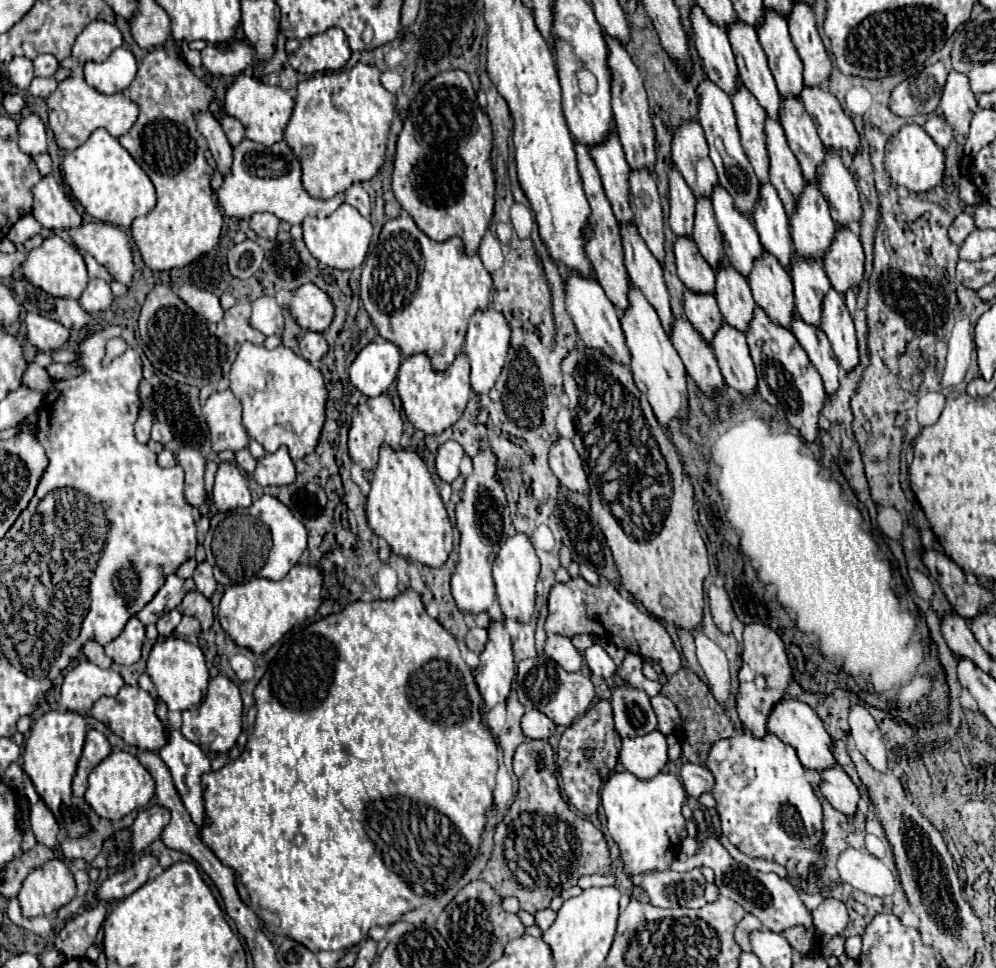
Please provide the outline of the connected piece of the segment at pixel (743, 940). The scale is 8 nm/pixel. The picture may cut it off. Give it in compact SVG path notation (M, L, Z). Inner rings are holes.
M746 915L734 929L734 941L742 947L742 951L750 951L752 949L750 941L748 941L748 933L752 929L762 929L760 921L756 921L756 917L752 917L752 915Z

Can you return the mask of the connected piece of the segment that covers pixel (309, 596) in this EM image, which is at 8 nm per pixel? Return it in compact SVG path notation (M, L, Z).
M306 563L296 565L280 581L252 579L246 585L232 585L224 591L218 607L218 621L226 635L238 645L250 649L254 655L268 651L292 627L314 617L322 603L322 573Z

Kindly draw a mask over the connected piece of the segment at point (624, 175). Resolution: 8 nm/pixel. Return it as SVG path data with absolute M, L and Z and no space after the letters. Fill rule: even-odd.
M616 129L610 131L608 139L604 143L592 145L590 155L600 171L602 185L606 191L606 197L612 205L612 211L618 221L634 221L630 201L628 201L628 173L630 165L624 157L622 143L618 139Z

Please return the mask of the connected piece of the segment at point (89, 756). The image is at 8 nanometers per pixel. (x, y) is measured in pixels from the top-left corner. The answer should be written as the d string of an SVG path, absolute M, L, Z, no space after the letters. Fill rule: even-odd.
M90 729L86 733L86 743L84 743L84 749L82 749L82 757L78 761L78 769L76 769L76 775L74 775L74 781L72 781L72 793L82 797L86 793L86 787L88 787L88 773L104 759L108 757L112 751L112 745L108 743L106 735L96 731L96 729Z

